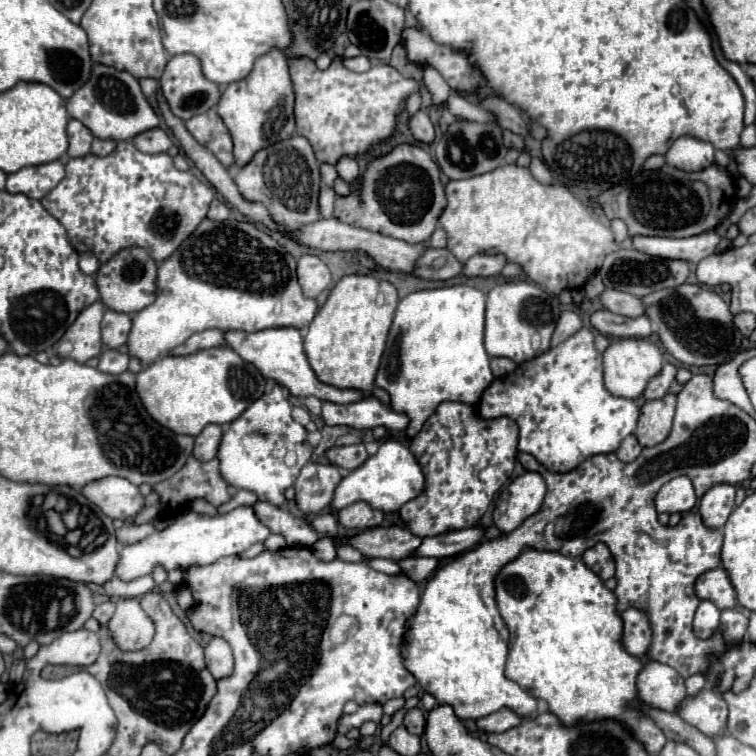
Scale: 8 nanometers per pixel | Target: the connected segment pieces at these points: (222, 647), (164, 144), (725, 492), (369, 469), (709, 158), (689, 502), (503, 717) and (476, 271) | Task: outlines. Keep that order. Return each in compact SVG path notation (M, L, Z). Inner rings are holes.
M212 638L204 646L204 658L206 658L206 668L216 680L232 674L234 656L232 656L230 644L224 638Z
M154 128L154 130L146 130L142 134L136 134L132 138L132 142L140 152L146 152L146 154L160 154L172 146L172 140L168 138L168 134L162 128Z
M730 484L712 486L700 500L700 516L706 528L722 528L734 510L736 488Z
M386 440L380 444L378 452L370 456L358 470L348 472L342 482L334 488L334 498L330 502L332 510L342 510L354 502L366 502L382 512L396 512L402 504L416 498L424 490L422 468L412 456L412 452L396 440Z
M682 136L666 152L666 162L684 172L698 172L714 164L714 146L710 146L710 142Z
M678 476L666 482L656 494L656 510L658 512L688 512L696 504L696 494L690 478Z
M500 708L498 712L480 718L476 724L478 724L478 728L484 730L484 732L506 732L506 730L518 726L522 720L524 720L524 718L518 716L514 710L510 710L510 708Z
M476 254L464 264L466 276L496 276L506 266L502 254Z

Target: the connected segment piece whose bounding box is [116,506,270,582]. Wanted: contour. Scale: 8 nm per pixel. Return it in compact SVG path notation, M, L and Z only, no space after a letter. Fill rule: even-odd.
M238 506L228 514L208 516L198 512L186 512L172 524L154 530L142 542L134 542L130 546L122 546L120 560L116 564L116 576L124 582L134 578L152 574L154 566L162 566L166 572L170 570L188 570L190 566L206 566L224 556L236 556L248 550L256 542L264 542L268 538L268 528L262 526L252 510L252 506Z

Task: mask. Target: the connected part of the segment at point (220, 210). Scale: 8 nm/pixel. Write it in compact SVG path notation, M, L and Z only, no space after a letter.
M214 200L212 204L210 204L210 212L208 212L208 218L210 220L216 220L216 222L222 222L222 220L226 220L230 216L230 210L228 210L228 206L222 202L222 200Z

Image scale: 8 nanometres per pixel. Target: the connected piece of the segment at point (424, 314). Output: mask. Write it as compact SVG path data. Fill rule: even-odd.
M457 277L450 280L450 286L418 290L400 300L374 382L378 388L384 388L390 394L392 408L410 418L410 424L406 428L408 438L414 438L414 434L418 434L418 430L424 426L440 402L458 400L464 404L476 404L482 392L494 380L490 358L484 350L484 308L491 285L490 278Z

